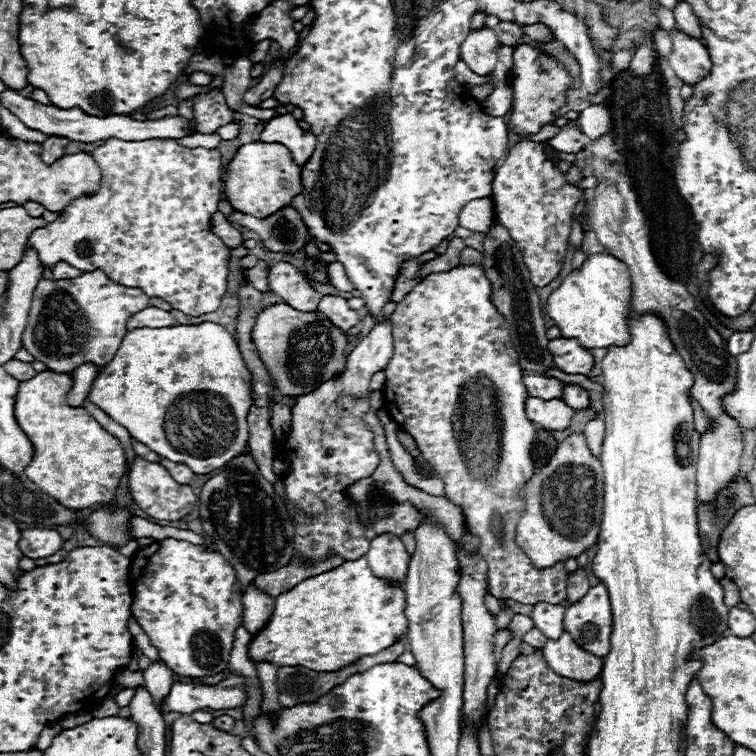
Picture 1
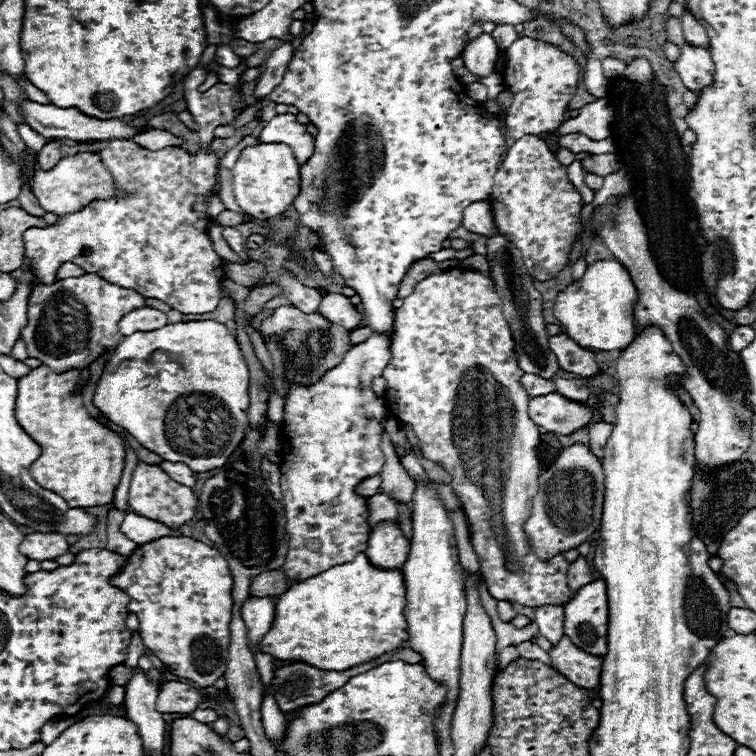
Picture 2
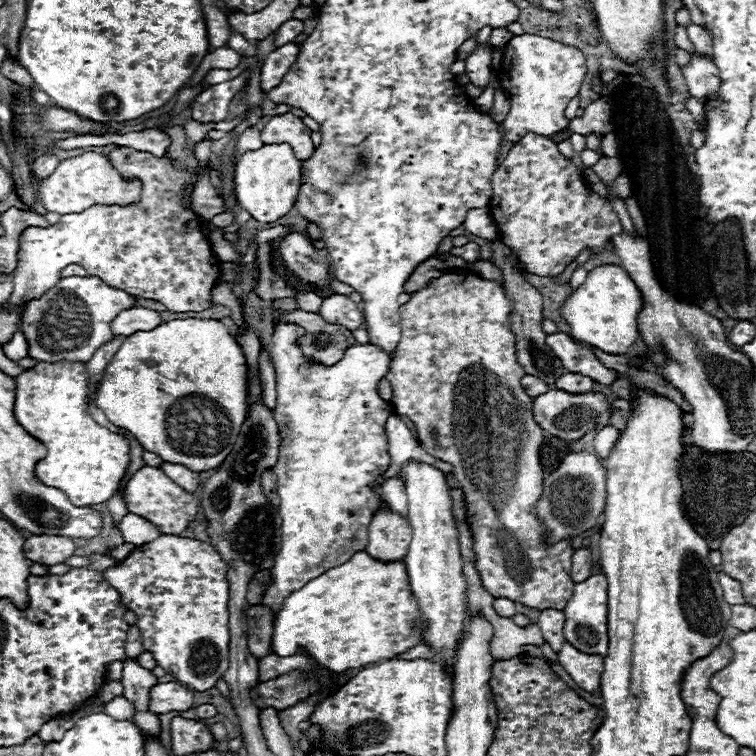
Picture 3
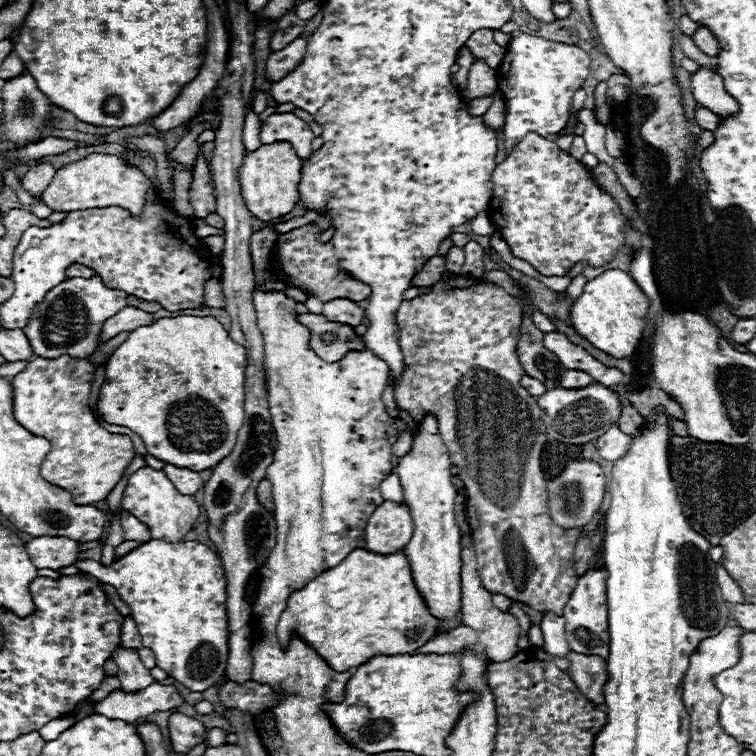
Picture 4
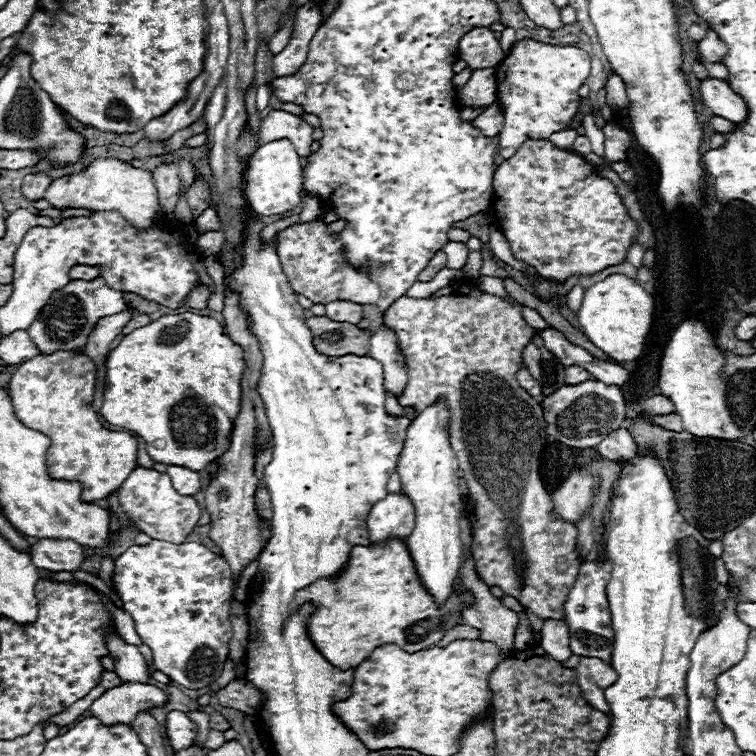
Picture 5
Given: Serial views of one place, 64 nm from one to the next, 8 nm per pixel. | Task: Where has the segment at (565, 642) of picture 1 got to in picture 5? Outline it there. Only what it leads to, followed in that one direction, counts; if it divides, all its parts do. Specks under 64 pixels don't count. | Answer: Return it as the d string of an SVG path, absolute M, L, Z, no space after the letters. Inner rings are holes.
M582 656L576 666L576 678L586 702L604 714L610 714L608 702L604 698L604 688L616 682L616 672L600 658Z

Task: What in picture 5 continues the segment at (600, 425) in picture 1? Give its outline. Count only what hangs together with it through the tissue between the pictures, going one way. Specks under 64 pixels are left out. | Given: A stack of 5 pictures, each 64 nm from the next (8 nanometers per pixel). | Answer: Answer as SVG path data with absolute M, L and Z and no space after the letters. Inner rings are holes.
M618 428L618 430L612 430L598 446L596 446L598 454L608 458L608 460L628 460L636 454L636 442L634 438L624 430L624 428Z

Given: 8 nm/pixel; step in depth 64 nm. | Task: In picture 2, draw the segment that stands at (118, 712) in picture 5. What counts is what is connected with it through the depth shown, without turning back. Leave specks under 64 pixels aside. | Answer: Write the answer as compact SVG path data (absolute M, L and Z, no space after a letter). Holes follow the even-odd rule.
M166 682L158 692L156 710L162 714L190 714L204 700L206 698L200 688L184 682Z

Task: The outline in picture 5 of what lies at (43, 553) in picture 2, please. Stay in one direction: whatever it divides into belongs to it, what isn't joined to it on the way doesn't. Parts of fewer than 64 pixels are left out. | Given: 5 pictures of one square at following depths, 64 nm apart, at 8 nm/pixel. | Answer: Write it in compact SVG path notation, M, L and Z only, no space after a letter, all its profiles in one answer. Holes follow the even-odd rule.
M40 538L36 544L32 544L30 556L36 568L46 568L52 572L78 570L84 560L80 544L76 544L74 540L54 540L54 538Z

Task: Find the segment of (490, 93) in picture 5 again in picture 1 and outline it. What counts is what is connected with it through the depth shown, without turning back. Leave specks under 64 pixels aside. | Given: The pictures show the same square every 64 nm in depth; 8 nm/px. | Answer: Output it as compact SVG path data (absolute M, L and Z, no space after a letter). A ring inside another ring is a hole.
M492 28L472 30L460 46L460 58L478 76L488 76L496 64L498 40Z

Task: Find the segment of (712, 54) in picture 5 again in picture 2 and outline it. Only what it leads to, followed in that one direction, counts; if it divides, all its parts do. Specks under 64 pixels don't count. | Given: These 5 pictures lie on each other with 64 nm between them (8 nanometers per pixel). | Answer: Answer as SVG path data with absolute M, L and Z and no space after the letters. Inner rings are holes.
M684 10L682 18L680 18L680 24L682 24L682 32L684 32L684 38L694 44L694 46L708 46L708 36L704 32L704 26L692 16L690 10Z

